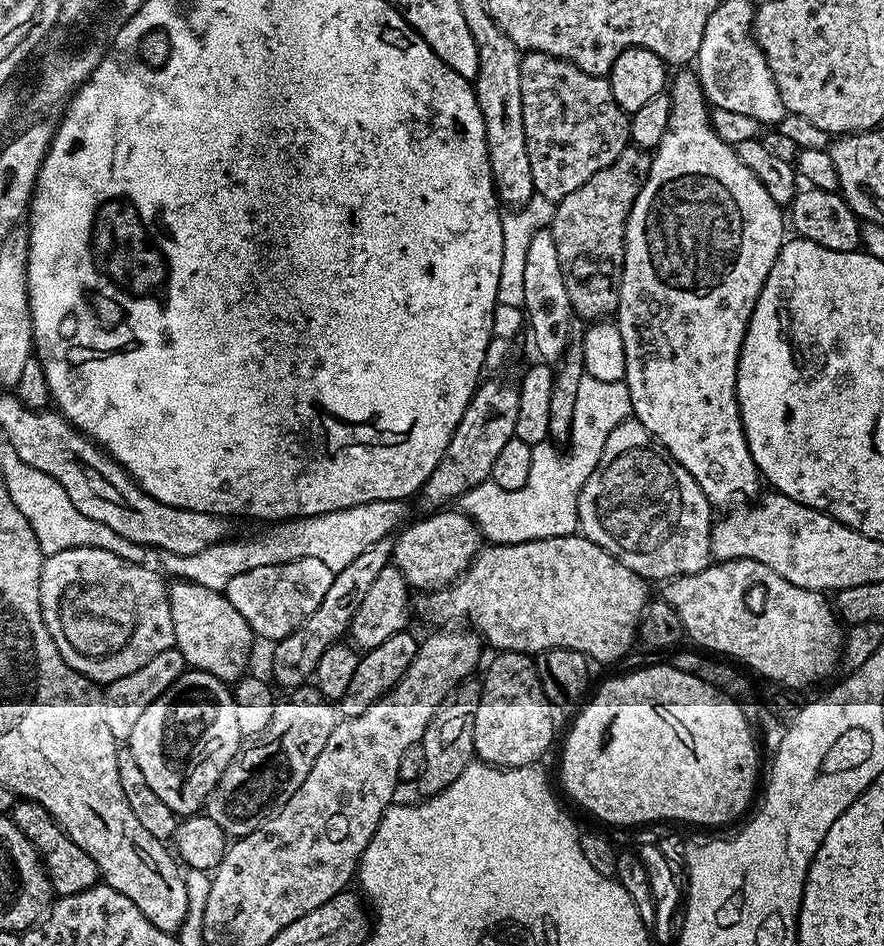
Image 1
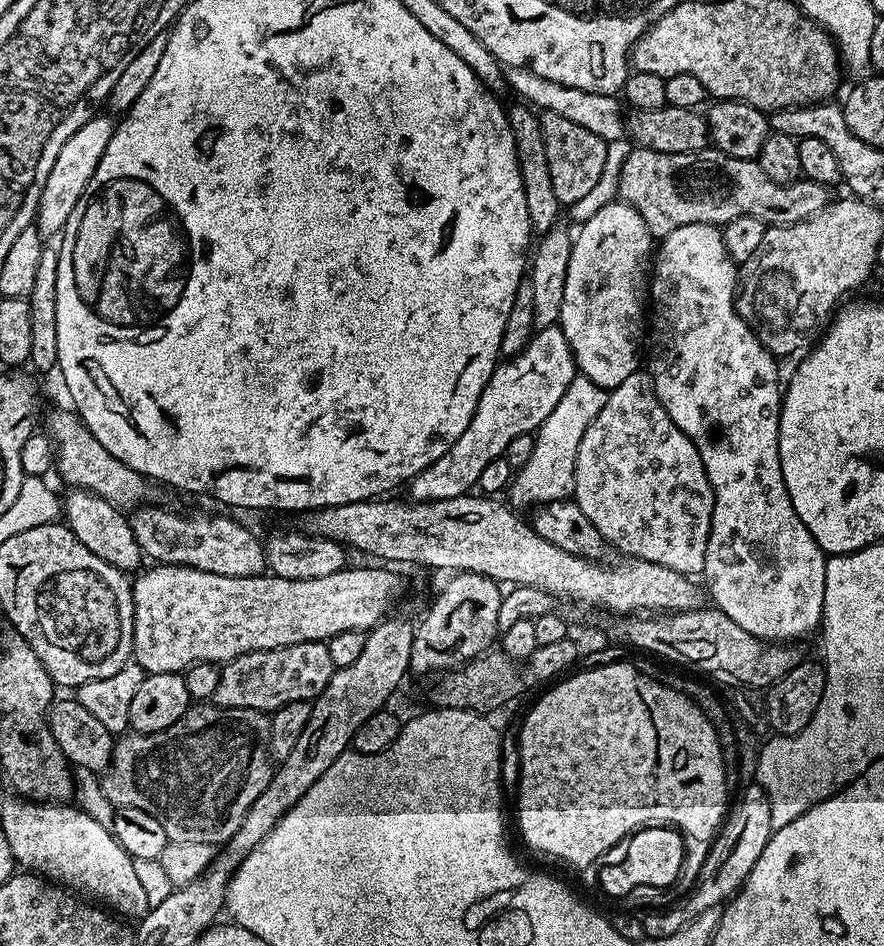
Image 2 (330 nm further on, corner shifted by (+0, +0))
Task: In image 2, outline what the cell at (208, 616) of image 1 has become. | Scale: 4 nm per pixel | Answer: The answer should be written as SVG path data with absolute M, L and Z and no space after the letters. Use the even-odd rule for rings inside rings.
M72 490L69 493L69 496L64 496L62 500L62 520L74 534L74 538L78 538L78 542L82 542L82 546L86 546L90 554L98 554L102 562L120 569L125 574L135 573L141 567L142 553L132 533L129 517L115 504L106 502L92 492Z

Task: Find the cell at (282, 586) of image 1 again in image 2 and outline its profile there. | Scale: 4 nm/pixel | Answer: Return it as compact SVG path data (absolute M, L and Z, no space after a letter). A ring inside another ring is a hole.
M136 510L131 513L130 523L132 526L132 533L134 538L138 542L141 553L145 557L148 556L149 561L156 564L178 564L182 568L193 568L194 570L202 570L203 572L209 572L210 574L226 574L226 578L246 578L247 576L258 576L265 571L266 561L264 559L264 544L262 540L259 540L250 529L244 524L239 524L236 520L231 520L228 516L196 516L193 520L187 520L184 516L175 516L172 512L140 512L144 510Z

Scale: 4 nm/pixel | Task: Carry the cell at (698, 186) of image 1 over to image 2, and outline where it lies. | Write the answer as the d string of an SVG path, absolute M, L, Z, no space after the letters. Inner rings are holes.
M687 224L678 226L668 236L659 241L658 251L654 256L654 275L650 280L650 319L646 324L646 365L656 387L656 396L662 402L666 414L694 442L698 454L702 458L702 466L708 475L712 487L712 497L715 498L712 511L712 525L706 542L706 562L702 573L706 592L712 595L711 603L719 608L726 618L738 622L746 634L754 634L754 638L765 642L800 642L807 632L821 627L824 614L824 595L826 594L826 554L814 542L814 534L806 530L802 518L794 510L790 502L790 494L786 490L786 482L782 478L780 465L780 406L782 403L782 380L776 369L777 357L767 352L752 325L747 324L736 312L736 293L738 291L738 265L728 257L728 247L724 245L723 231L715 224Z

